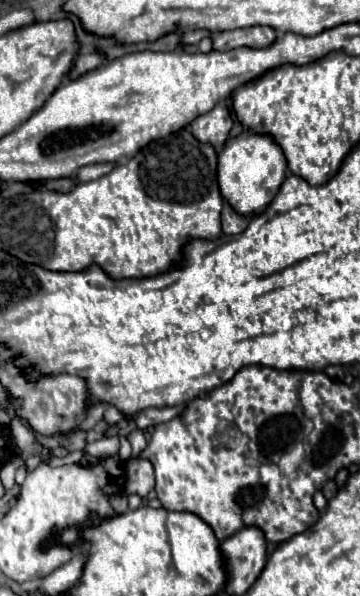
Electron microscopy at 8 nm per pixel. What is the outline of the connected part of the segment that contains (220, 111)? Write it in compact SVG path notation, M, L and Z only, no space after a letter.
M220 102L210 112L196 116L192 120L192 134L200 142L212 144L216 150L220 150L222 144L228 140L232 122L234 122L234 116L232 116L230 108L224 102Z

